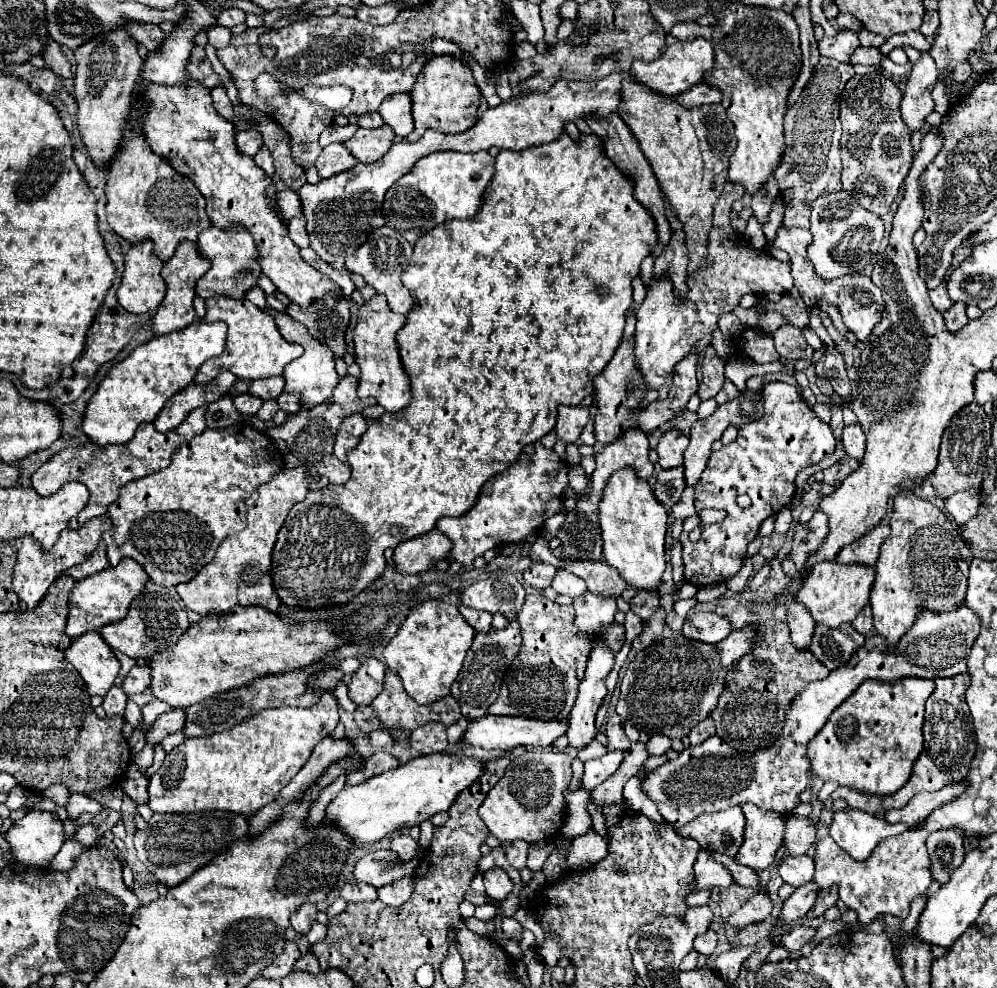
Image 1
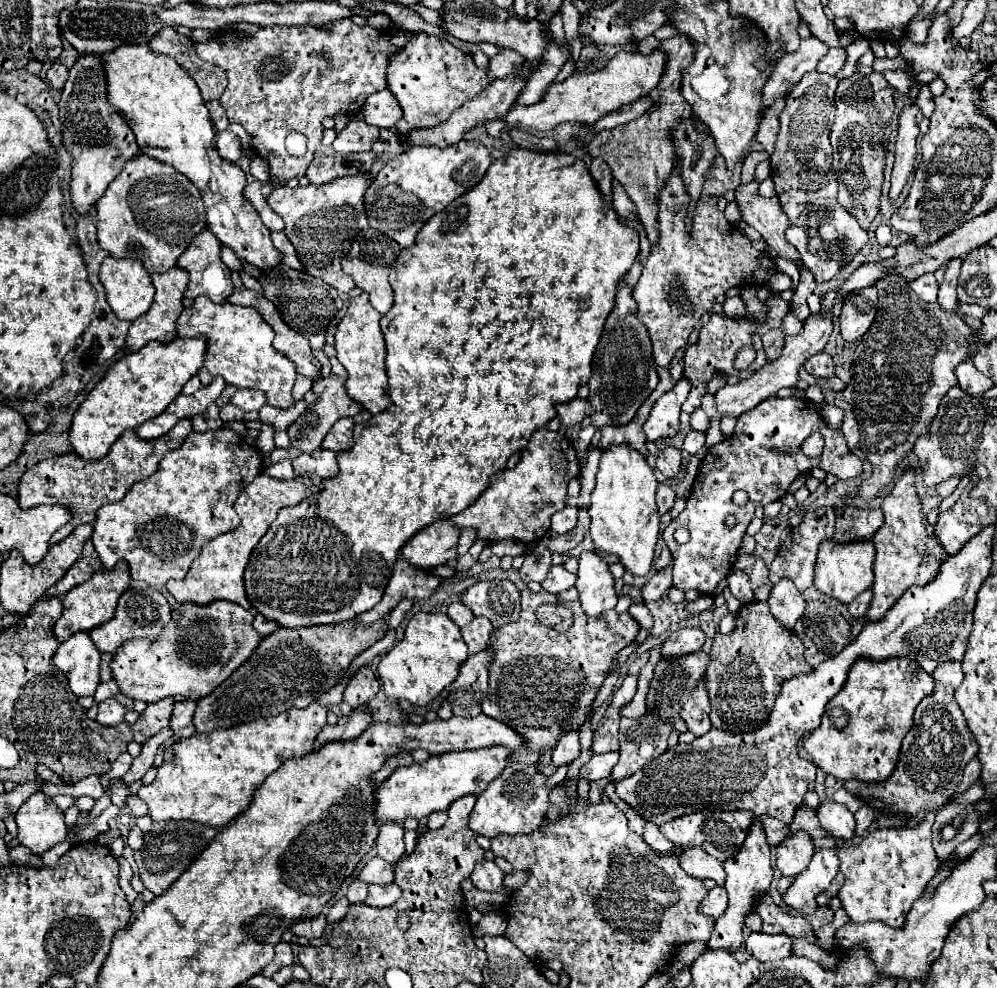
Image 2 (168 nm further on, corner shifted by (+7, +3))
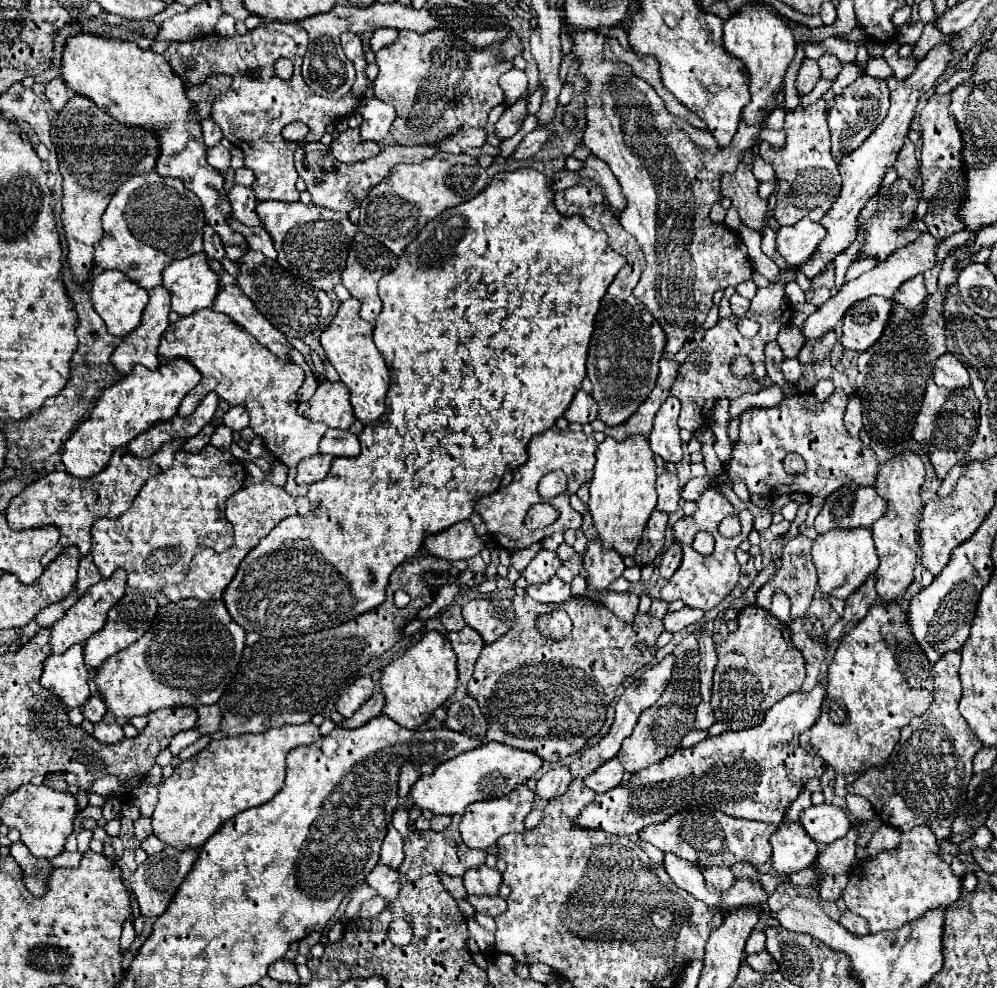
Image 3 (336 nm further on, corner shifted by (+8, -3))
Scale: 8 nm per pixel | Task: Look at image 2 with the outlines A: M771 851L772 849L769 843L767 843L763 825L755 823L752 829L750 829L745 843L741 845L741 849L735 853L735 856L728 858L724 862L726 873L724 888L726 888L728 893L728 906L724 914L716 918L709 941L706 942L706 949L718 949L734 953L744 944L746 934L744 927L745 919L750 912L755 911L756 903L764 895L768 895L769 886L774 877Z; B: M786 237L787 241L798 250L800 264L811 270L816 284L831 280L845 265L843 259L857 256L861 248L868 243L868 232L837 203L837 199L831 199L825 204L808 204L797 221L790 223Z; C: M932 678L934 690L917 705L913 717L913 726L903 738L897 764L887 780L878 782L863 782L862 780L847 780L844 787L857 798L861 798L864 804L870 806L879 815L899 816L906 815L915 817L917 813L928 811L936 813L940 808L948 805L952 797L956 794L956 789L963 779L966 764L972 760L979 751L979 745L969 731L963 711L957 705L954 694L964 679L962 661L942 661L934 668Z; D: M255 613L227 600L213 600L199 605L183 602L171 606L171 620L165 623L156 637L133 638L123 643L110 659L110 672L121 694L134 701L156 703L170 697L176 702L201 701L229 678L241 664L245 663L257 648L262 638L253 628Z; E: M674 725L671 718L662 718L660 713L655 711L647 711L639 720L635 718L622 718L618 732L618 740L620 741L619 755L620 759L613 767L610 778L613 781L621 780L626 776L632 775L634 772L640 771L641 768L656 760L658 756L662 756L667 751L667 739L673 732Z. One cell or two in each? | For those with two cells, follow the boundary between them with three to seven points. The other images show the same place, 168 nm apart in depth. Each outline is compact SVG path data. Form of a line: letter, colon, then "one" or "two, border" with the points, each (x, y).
A: one
B: one
C: one
D: one
E: one

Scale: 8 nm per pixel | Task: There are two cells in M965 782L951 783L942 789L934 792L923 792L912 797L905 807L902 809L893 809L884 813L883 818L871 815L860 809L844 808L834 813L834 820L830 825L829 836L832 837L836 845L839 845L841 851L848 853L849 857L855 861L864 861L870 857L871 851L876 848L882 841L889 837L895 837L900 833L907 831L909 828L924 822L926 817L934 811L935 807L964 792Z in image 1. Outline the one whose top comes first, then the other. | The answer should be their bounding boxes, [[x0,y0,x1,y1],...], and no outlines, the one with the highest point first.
[[884,782,965,827],[829,808,911,861]]

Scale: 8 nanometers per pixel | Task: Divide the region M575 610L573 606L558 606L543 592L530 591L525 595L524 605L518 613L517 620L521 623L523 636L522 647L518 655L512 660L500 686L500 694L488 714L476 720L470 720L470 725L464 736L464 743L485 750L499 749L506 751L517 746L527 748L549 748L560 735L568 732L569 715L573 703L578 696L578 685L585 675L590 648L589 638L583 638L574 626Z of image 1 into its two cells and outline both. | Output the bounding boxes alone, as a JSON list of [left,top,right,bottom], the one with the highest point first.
[[488,591,590,720],[464,714,569,751]]

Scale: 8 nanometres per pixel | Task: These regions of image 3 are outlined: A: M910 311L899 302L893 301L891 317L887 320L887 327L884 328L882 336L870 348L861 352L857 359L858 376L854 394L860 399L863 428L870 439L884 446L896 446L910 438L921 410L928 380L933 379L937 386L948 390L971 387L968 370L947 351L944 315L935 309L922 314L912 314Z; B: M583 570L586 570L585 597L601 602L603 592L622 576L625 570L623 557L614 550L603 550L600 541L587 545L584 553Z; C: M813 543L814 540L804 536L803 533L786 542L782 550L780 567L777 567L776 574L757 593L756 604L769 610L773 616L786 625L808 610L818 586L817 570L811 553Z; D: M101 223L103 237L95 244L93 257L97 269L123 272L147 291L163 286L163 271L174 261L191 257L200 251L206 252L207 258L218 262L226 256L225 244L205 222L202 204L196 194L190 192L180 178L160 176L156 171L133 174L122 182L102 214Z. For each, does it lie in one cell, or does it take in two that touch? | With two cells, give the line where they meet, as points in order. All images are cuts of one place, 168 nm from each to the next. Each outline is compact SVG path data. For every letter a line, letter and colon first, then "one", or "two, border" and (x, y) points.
A: two, border (946, 351), (934, 362), (933, 378)
B: one
C: two, border (769, 609), (772, 595), (777, 590), (780, 590), (787, 596), (790, 603), (791, 620)
D: two, border (206, 225), (202, 228), (203, 250)

